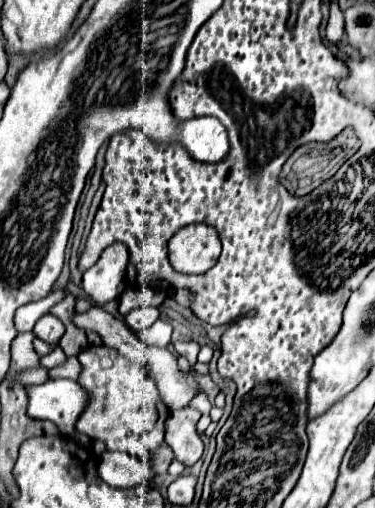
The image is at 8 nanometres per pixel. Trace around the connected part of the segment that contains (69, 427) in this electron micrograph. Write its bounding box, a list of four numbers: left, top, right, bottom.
[27,380,89,438]

